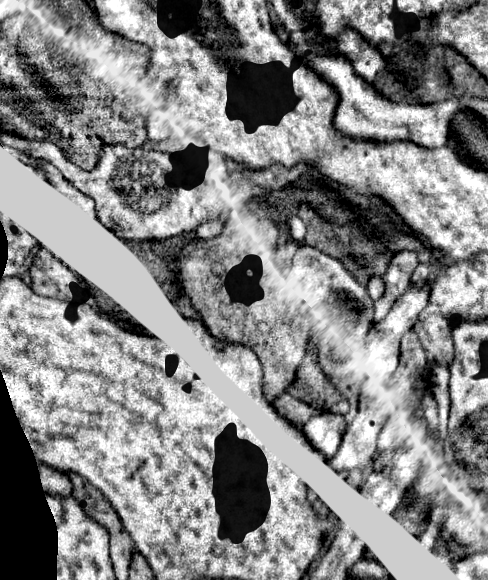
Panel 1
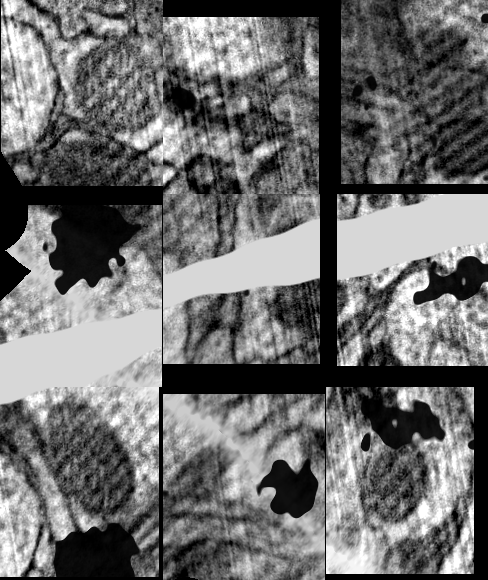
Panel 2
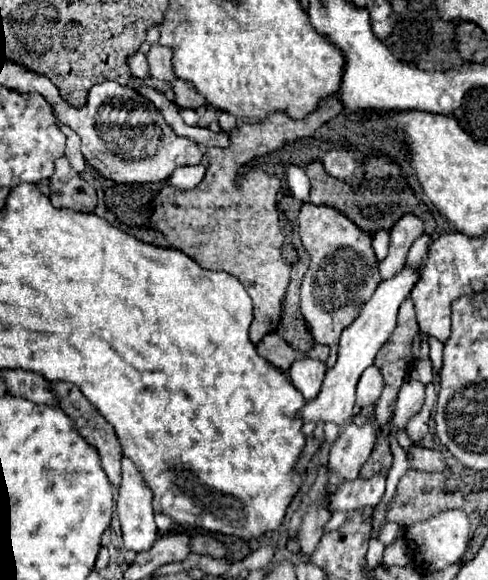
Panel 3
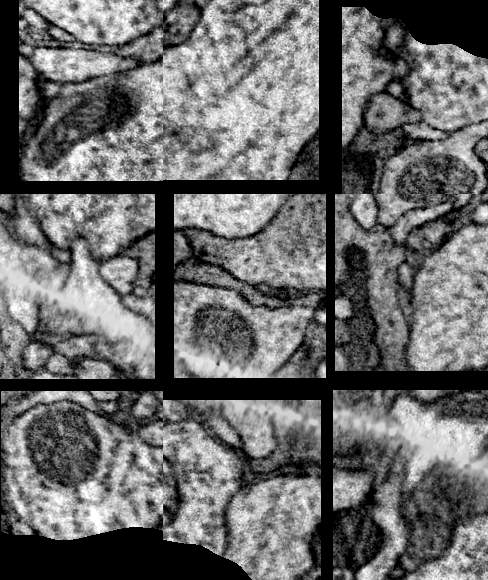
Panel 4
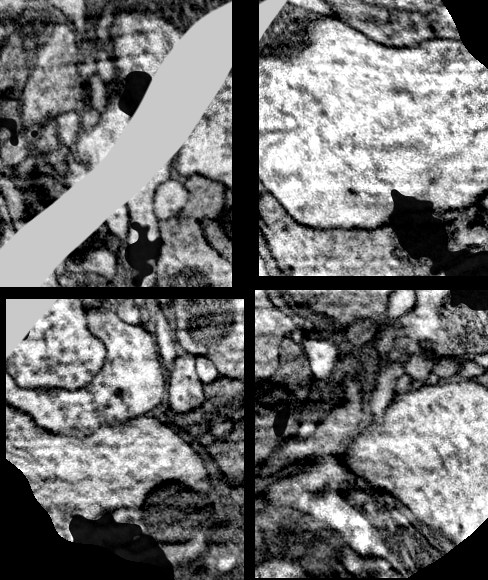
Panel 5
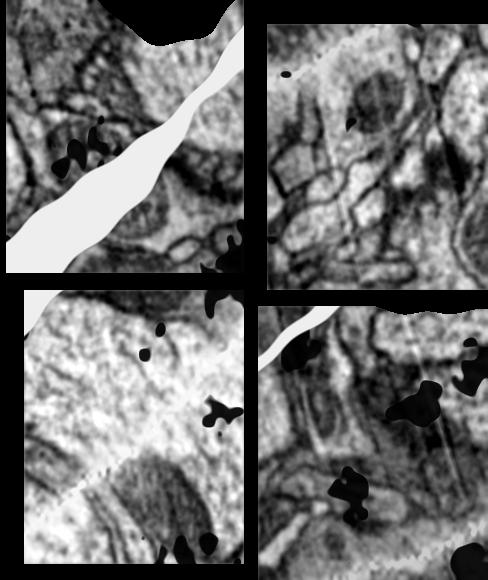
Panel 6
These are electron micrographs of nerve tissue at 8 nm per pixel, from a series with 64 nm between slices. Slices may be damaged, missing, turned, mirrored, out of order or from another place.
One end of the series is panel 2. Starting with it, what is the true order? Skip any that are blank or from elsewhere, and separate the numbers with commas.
2, 6, 5, 4, 3, 1

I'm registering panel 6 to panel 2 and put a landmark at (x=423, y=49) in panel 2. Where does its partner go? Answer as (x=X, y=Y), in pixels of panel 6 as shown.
(x=415, y=434)

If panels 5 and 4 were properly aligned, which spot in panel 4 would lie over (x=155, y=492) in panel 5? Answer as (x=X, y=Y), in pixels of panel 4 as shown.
(x=311, y=540)

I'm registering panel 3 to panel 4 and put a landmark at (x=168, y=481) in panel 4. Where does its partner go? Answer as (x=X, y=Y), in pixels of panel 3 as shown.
(x=473, y=303)

